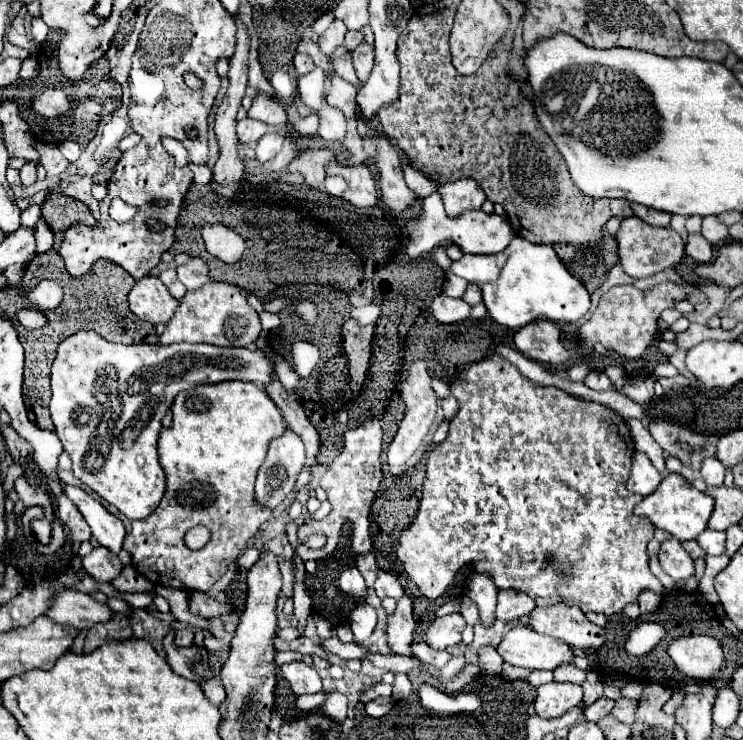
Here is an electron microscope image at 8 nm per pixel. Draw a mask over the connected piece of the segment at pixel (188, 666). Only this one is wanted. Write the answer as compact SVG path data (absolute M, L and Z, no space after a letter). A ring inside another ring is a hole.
M169 630L163 638L163 650L167 654L167 662L169 662L171 670L181 674L187 680L197 682L201 686L203 694L213 704L219 706L227 694L221 684L221 678L219 678L221 662L217 660L217 656L199 646L179 648L173 640L175 640L175 630Z

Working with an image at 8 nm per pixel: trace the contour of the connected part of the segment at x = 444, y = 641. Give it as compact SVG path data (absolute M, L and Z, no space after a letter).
M449 614L437 618L427 630L427 642L431 648L449 648L461 642L461 632L465 628L465 620L461 614Z

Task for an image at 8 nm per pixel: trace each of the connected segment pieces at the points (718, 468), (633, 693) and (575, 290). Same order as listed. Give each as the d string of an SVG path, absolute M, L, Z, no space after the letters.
M707 458L701 464L701 476L707 486L721 486L725 476L725 466L717 458Z
M630 682L622 689L622 694L626 698L638 701L643 695L643 686L640 682Z
M515 236L507 250L491 256L465 254L449 266L449 272L477 284L483 292L483 304L489 316L505 328L517 330L539 318L561 324L577 324L589 312L589 292L565 270L549 244L531 244L529 240L519 240L519 236Z

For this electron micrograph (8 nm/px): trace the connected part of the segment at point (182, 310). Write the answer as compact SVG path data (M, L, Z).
M209 282L205 288L187 292L177 306L173 318L167 322L165 332L159 336L161 344L177 342L207 342L215 346L251 346L261 334L261 320L247 302L249 292L223 282Z

